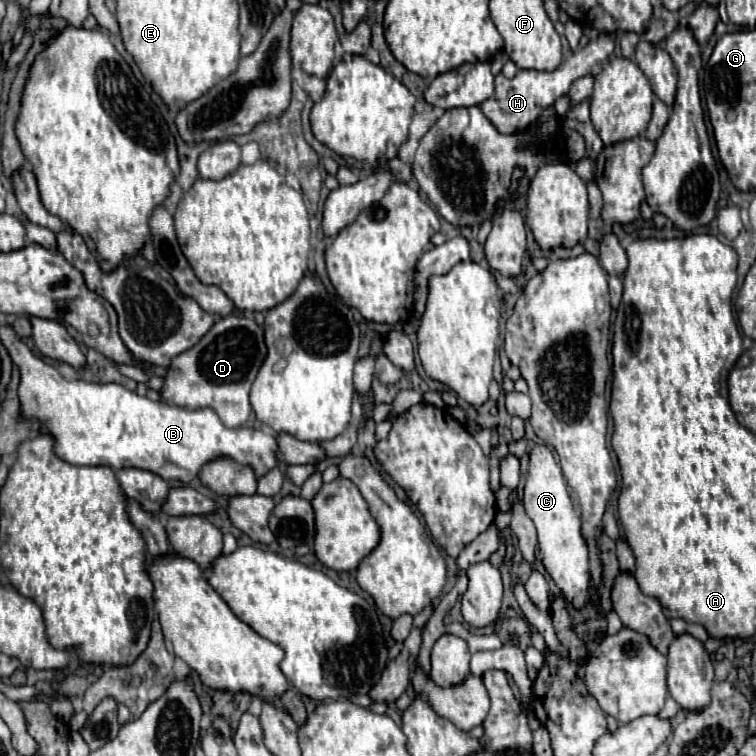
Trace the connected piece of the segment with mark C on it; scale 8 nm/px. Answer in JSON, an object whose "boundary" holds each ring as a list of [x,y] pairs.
{"boundary":[[[533,446],[529,454],[529,470],[523,494],[523,506],[527,516],[537,526],[539,560],[563,592],[565,600],[575,608],[581,608],[589,600],[589,550],[581,538],[581,520],[571,504],[563,474],[547,446]]]}

